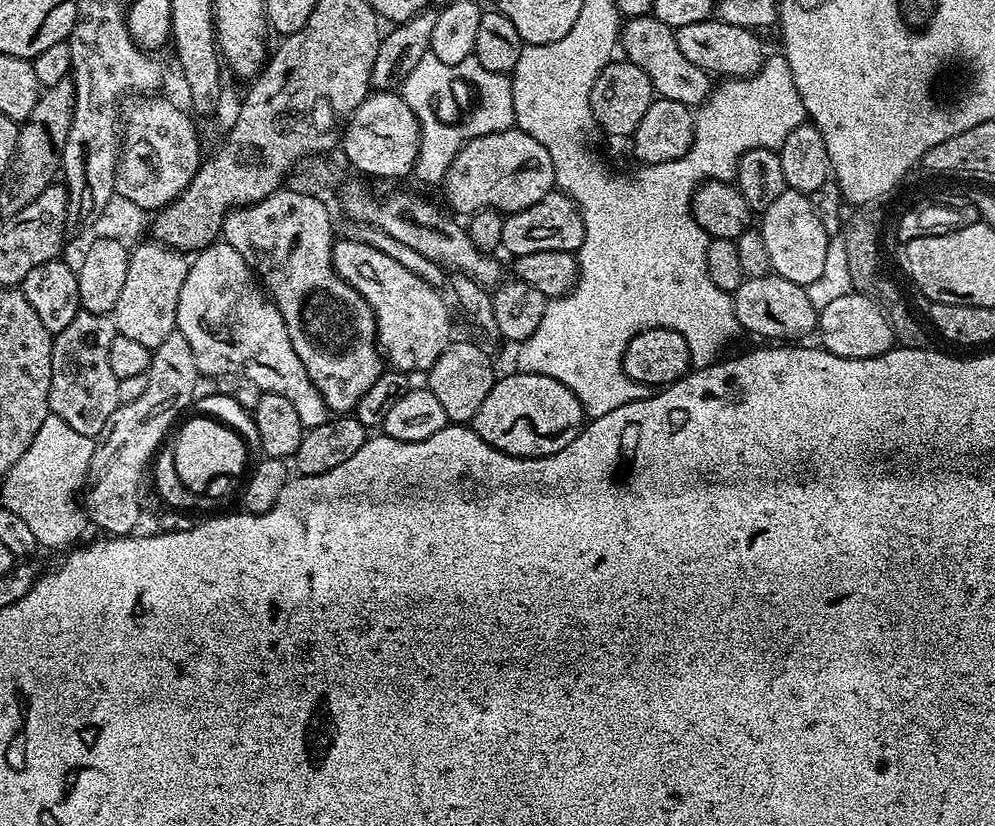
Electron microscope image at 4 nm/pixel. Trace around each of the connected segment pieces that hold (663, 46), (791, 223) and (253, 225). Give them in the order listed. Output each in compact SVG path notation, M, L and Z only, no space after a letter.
M651 14L625 19L618 44L622 52L624 48L623 55L629 62L642 69L650 78L652 91L657 97L689 106L699 106L708 99L714 87L713 77L694 66L694 62L690 62L690 58L678 50L675 31L666 26L666 22L658 22Z
M785 190L778 194L775 202L770 202L759 220L758 227L770 253L770 266L775 275L786 278L786 282L805 286L821 277L830 237L818 214L814 214L811 195Z
M281 187L279 192L271 192L269 196L262 198L257 204L237 207L235 210L232 210L232 213L229 211L227 215L225 215L222 225L222 240L223 243L234 246L234 250L238 250L238 254L242 254L246 266L250 266L253 276L255 276L257 281L262 285L272 303L278 306L278 310L286 322L286 330L290 334L290 342L294 342L294 351L298 353L298 358L302 358L302 366L306 366L306 374L310 376L310 382L314 382L318 394L322 394L322 398L326 402L329 413L348 414L355 409L357 402L362 398L362 394L366 394L366 390L370 390L370 386L374 386L376 379L385 372L386 364L382 359L382 353L378 347L376 338L376 316L372 312L372 307L361 298L358 294L358 290L354 290L334 270L334 266L332 265L334 224L332 228L332 216L328 213L327 206L324 205L320 199L321 197L319 195L311 192L294 192L291 187Z

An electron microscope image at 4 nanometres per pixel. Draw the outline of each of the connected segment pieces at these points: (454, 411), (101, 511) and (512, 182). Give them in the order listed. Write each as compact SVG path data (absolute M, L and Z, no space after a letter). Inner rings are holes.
M453 339L442 354L438 354L438 362L426 373L426 386L438 398L442 410L446 410L446 418L454 424L467 425L478 414L486 394L496 385L498 372L492 369L492 360L476 344L468 340Z
M174 331L162 346L151 353L146 390L134 402L121 404L110 414L102 426L90 458L87 483L83 488L82 505L87 519L101 528L108 536L126 536L134 530L142 505L140 483L156 455L157 448L165 443L168 427L181 419L180 411L193 403L198 373L194 350L180 331ZM180 416L180 417L179 417ZM177 419L177 420L176 420ZM176 420L176 421L175 421Z
M513 126L463 144L446 170L443 188L453 213L471 214L493 208L501 214L511 214L534 206L534 202L542 202L546 194L553 192L556 188L554 162L550 162L550 154L542 142Z

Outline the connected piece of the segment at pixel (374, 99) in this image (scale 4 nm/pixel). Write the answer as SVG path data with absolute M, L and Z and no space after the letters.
M373 91L354 110L354 114L342 129L344 156L360 172L368 176L381 176L384 180L396 180L413 171L420 149L420 123L406 106L399 91Z

